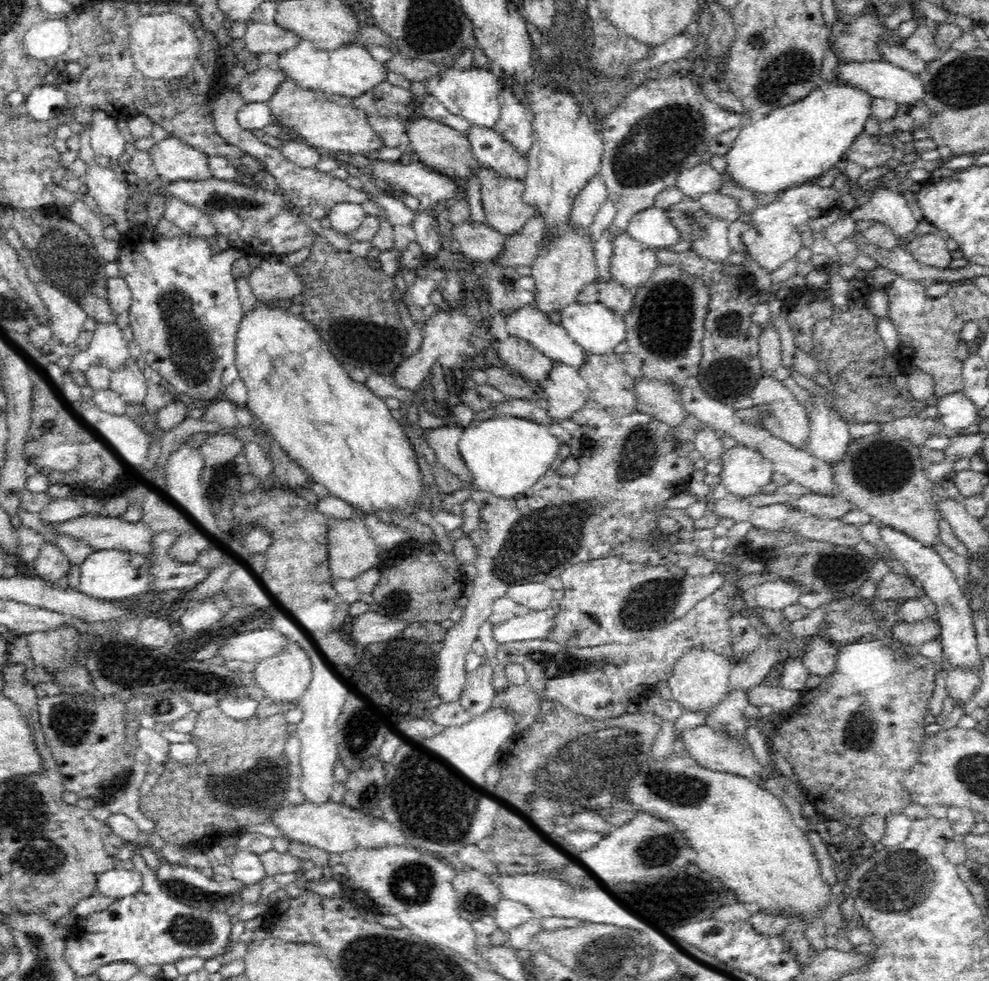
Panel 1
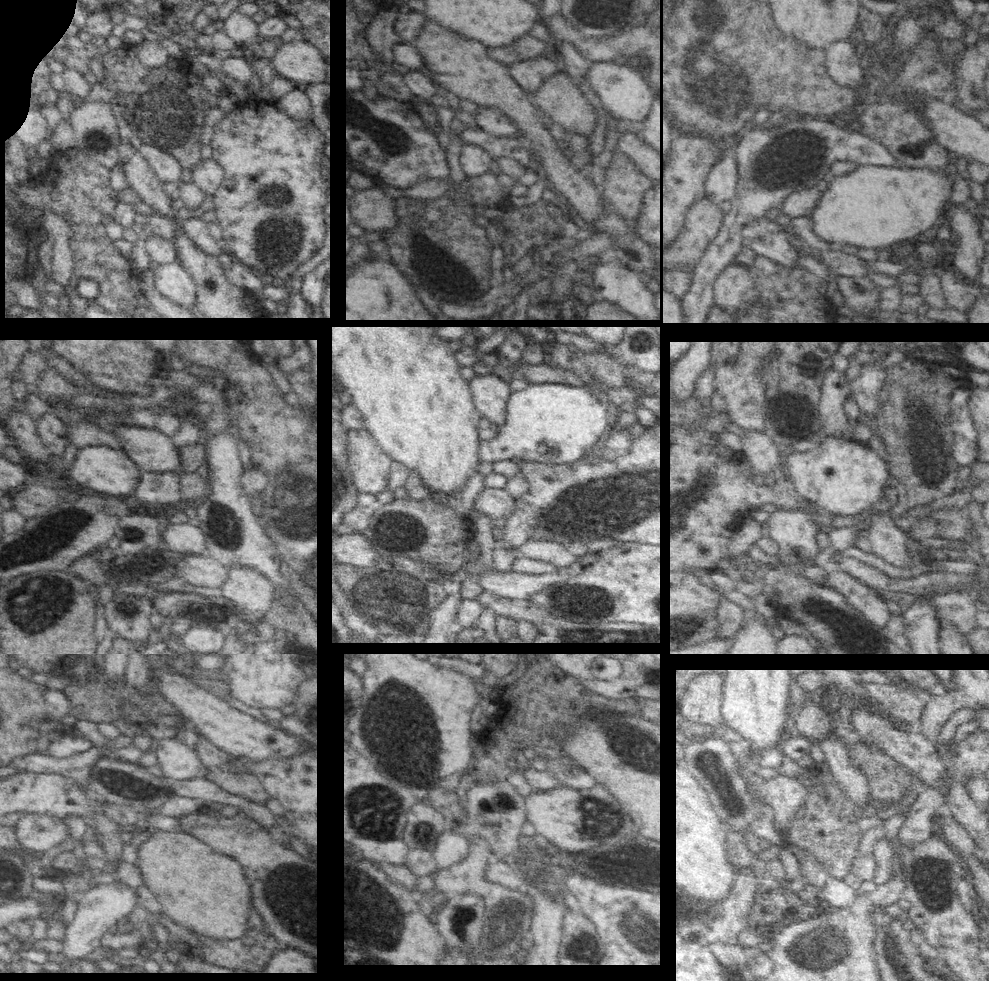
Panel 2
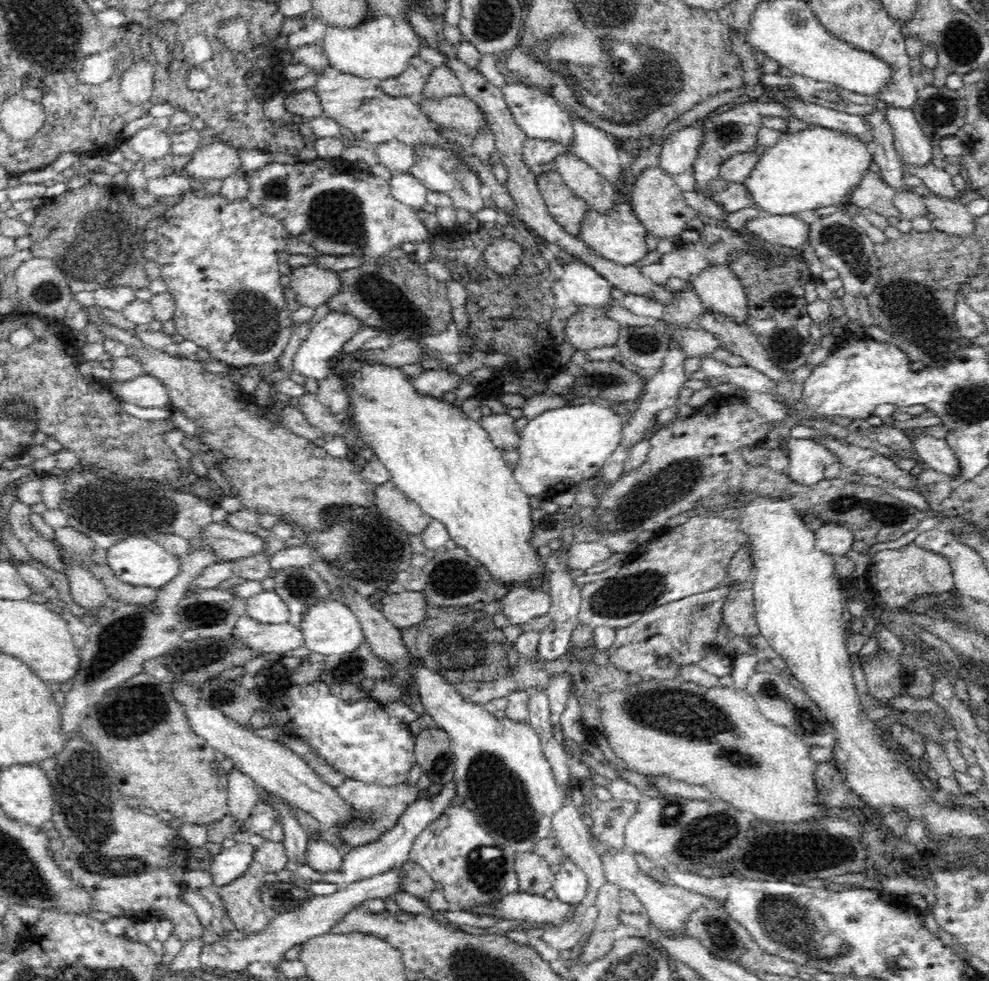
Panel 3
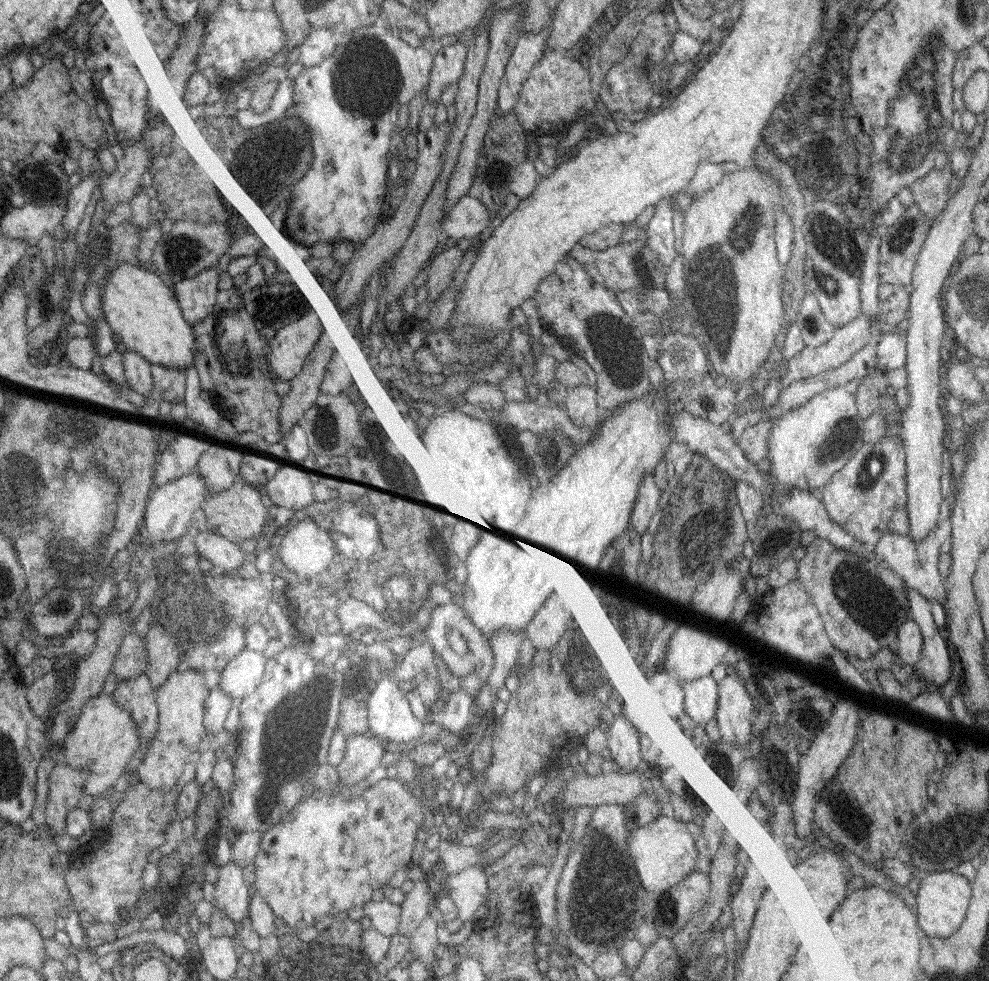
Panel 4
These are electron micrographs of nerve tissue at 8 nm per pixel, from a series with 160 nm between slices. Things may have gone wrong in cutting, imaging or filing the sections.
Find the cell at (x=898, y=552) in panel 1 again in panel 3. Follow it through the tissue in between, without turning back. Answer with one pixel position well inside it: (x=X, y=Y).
(x=864, y=375)

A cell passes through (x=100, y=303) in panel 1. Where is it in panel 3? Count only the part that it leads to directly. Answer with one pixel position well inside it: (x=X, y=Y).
(x=93, y=232)

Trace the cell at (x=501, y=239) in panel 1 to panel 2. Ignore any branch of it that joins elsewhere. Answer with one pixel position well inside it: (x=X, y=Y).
(x=457, y=65)

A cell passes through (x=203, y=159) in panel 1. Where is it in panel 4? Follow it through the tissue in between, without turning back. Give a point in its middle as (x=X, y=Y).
(x=233, y=896)

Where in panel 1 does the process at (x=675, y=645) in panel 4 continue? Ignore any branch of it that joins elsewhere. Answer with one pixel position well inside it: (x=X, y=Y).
(x=285, y=676)

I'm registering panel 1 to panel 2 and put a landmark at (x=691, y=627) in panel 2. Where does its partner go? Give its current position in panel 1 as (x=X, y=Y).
(x=658, y=605)

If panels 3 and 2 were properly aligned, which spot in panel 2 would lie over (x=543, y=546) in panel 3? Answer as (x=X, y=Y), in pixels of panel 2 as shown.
(x=496, y=524)

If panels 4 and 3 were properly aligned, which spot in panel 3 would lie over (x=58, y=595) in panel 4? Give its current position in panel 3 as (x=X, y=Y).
(x=504, y=17)

